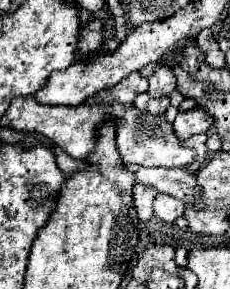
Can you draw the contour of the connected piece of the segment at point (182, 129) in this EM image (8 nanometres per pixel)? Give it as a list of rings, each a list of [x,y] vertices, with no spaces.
[[[191,109],[191,111],[179,111],[179,115],[175,117],[175,133],[179,135],[179,139],[189,139],[191,135],[197,133],[207,133],[209,127],[213,125],[213,121],[209,119],[209,115],[205,115],[203,109]]]

